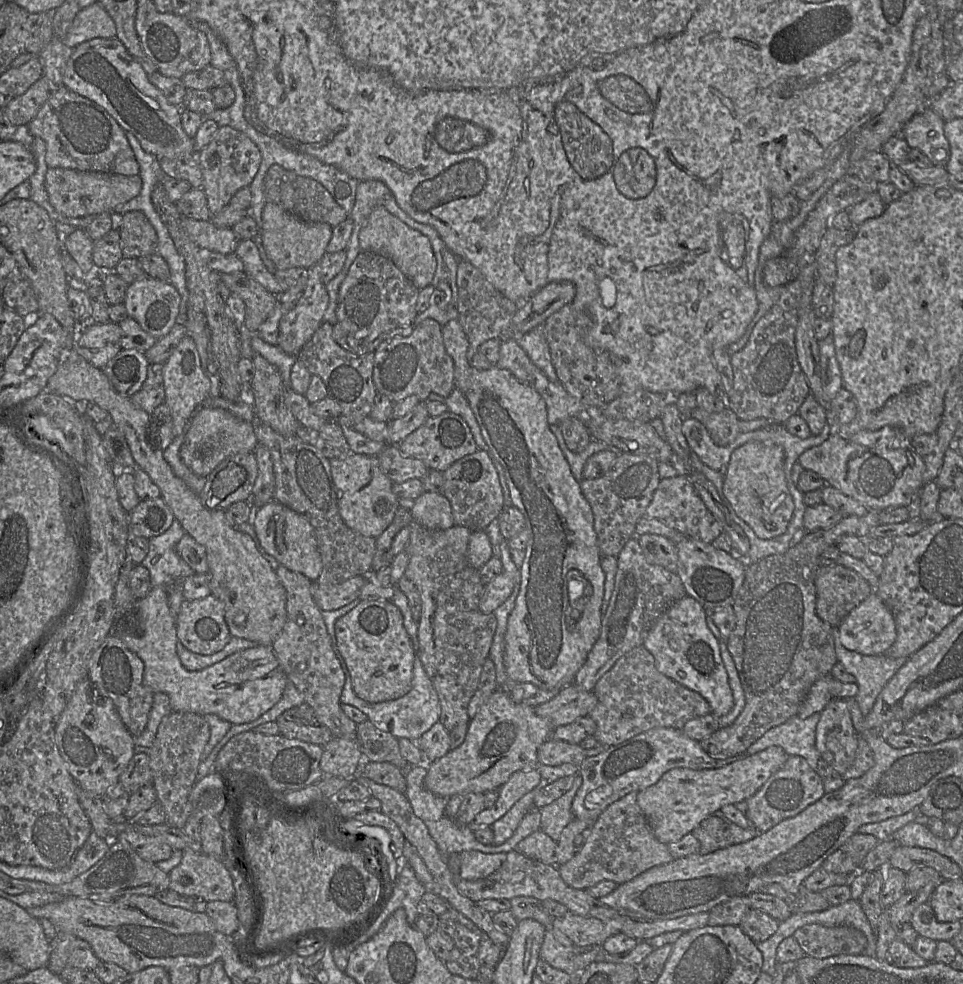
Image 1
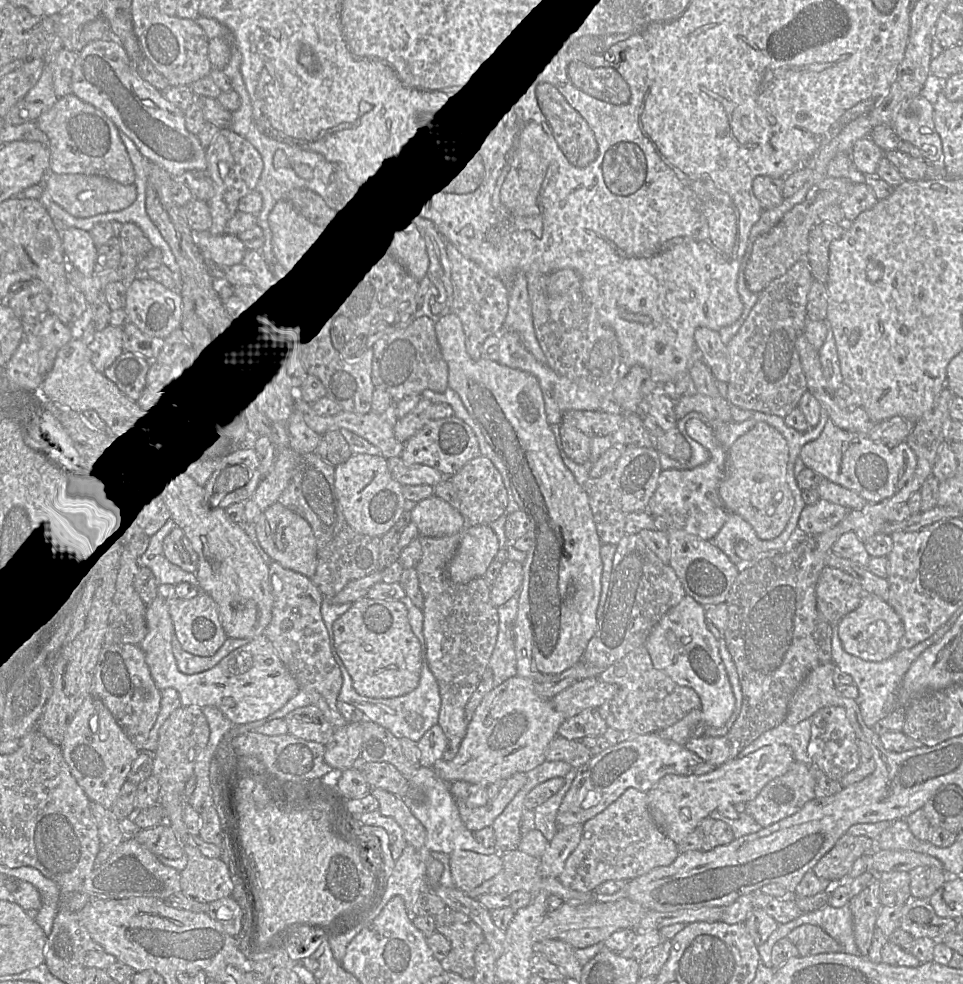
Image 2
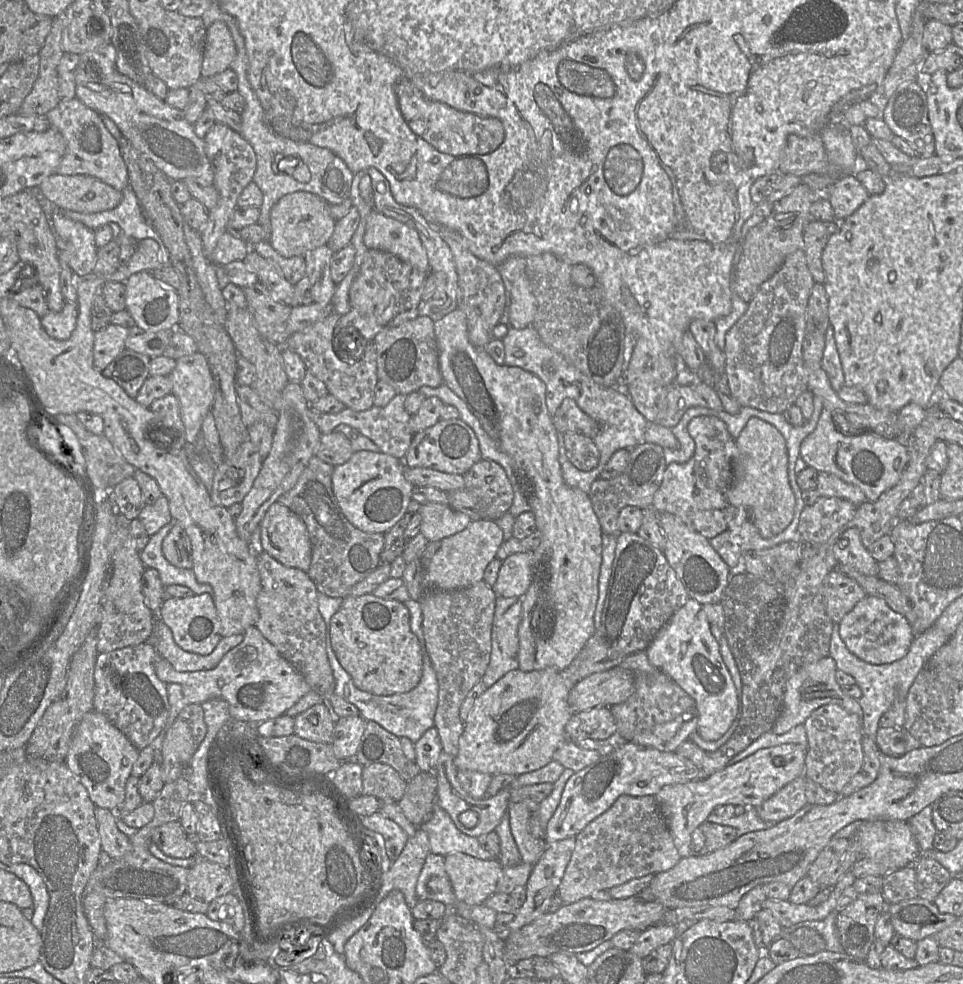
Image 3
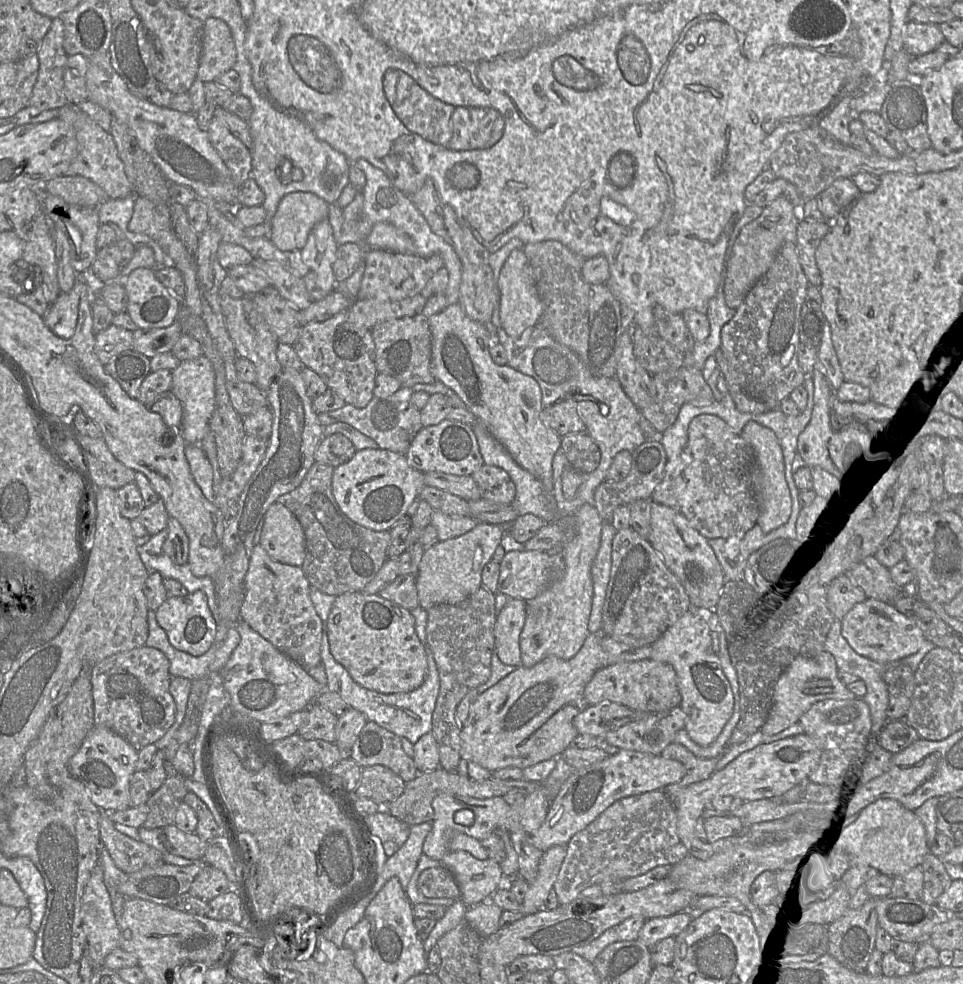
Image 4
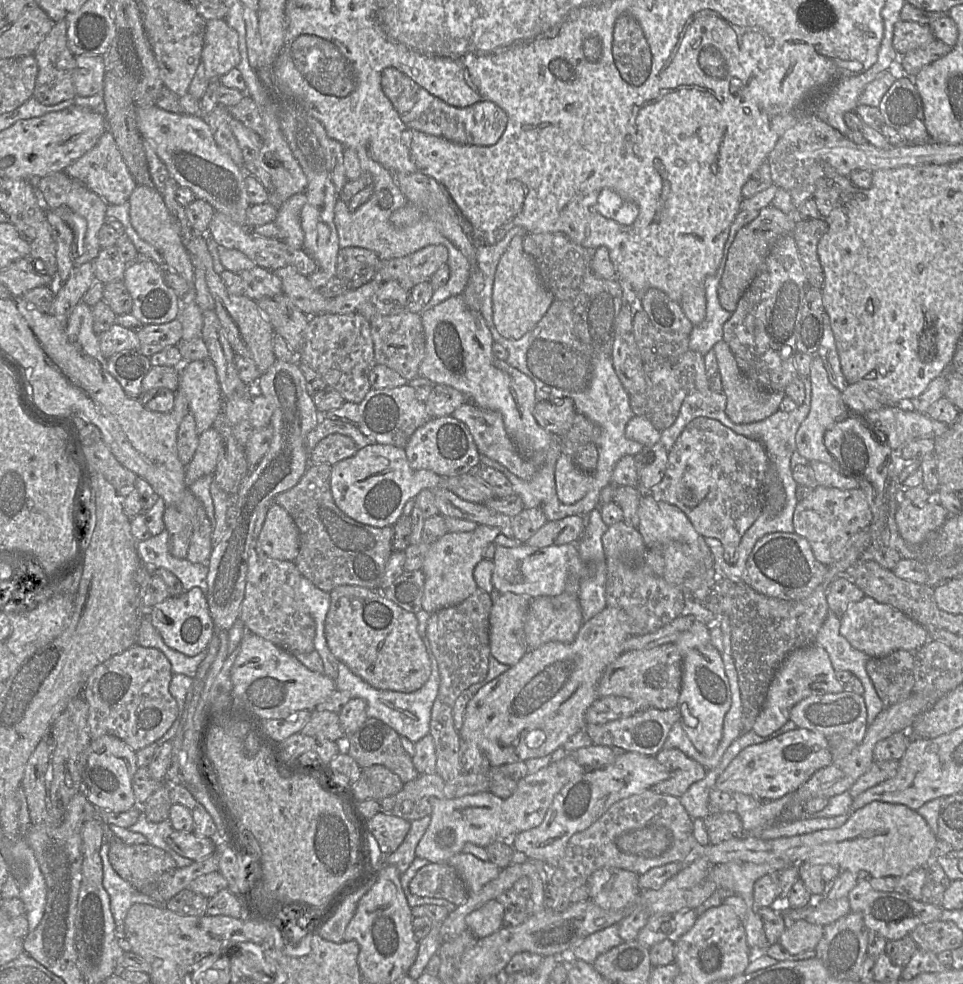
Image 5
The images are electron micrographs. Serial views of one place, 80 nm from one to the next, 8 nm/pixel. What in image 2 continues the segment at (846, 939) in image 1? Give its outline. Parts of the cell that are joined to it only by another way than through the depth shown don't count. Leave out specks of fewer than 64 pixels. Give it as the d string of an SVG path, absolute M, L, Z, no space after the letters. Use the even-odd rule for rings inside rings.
M804 924L788 934L800 956L842 952L841 945L817 925Z

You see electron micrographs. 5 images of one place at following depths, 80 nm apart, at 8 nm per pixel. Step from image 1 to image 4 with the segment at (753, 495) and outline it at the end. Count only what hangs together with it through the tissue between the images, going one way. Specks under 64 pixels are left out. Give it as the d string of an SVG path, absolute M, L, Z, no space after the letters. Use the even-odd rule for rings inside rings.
M749 421L744 426L741 436L751 445L754 452L751 486L759 505L757 522L764 531L772 531L782 526L789 519L792 510L791 494L785 478L782 447L771 429L755 421Z

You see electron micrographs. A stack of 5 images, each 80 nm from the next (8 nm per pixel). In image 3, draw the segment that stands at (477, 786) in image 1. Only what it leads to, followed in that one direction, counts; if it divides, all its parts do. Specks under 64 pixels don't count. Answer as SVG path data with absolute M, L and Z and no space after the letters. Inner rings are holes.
M554 668L523 672L508 672L476 699L464 722L459 739L458 755L453 763L458 770L477 771L491 776L498 774L521 775L535 771L553 760L555 750L567 740L565 726L573 716L568 695L575 684L564 679L563 671Z

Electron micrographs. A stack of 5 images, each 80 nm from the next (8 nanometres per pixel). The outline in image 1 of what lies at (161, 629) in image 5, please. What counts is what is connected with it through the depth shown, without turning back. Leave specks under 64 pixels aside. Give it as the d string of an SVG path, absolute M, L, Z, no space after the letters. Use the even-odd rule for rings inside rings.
M214 595L184 600L175 621L178 640L196 654L215 654L232 637L225 620L224 604Z

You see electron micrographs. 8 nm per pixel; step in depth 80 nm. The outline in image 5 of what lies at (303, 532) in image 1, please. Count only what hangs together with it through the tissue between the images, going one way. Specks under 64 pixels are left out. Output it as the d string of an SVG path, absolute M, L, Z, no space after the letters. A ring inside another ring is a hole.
M273 503L258 537L263 552L270 558L294 562L299 553L299 529L290 514Z

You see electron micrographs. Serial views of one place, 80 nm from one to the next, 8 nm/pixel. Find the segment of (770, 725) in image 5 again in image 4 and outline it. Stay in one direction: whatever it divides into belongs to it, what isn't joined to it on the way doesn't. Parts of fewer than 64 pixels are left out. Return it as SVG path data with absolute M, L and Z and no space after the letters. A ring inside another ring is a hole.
M823 650L814 657L797 657L779 677L773 694L773 705L770 714L761 728L766 735L774 735L799 722L801 716L806 713L816 702L837 699L848 700L856 696L848 690L837 678L835 659L832 654Z

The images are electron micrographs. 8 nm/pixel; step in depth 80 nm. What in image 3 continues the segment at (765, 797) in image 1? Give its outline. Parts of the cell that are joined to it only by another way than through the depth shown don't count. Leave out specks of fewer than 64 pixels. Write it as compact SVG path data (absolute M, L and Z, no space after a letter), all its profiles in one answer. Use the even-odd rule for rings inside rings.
M804 774L795 778L756 806L759 817L766 822L780 822L794 815L807 804L805 785Z

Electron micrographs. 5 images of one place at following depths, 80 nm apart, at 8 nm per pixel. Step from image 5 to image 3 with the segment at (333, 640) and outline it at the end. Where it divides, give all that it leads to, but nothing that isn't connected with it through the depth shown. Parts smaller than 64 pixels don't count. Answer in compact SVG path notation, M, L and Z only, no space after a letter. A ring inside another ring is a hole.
M372 594L346 596L342 600L340 609L331 618L330 638L339 663L359 690L376 696L407 693L413 690L422 678L421 647L417 636L411 630L410 612L400 601L385 600Z

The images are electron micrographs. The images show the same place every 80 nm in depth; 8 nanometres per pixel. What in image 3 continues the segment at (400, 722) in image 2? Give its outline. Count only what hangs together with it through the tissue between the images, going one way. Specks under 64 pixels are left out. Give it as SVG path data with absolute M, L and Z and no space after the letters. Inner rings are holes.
M318 593L318 608L326 626L326 652L335 679L334 694L355 705L360 712L360 716L366 721L374 721L395 736L399 738L407 737L415 744L429 728L434 726L434 717L439 697L438 679L432 667L424 639L423 614L420 601L409 599L404 604L410 612L411 630L417 636L421 647L423 659L422 678L419 684L407 693L394 694L391 696L376 696L359 690L355 686L351 676L341 666L333 651L330 638L330 621L332 616L340 609L342 600L343 598L329 597L323 593Z

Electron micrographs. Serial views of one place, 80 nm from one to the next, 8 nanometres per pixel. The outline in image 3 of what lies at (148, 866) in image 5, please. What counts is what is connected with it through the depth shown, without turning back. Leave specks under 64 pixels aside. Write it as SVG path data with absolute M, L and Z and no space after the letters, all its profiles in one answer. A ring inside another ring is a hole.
M95 807L95 818L102 851L112 859L118 859L131 850L130 838L118 829L116 824L118 817L113 811Z

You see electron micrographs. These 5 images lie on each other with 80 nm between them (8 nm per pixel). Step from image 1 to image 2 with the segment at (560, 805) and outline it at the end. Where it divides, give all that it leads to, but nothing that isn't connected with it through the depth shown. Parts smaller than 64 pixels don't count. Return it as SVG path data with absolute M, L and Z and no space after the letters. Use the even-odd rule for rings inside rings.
M571 768L564 777L563 787L546 802L533 810L535 814L535 828L539 830L549 842L559 830L556 822L557 812L565 794L571 787L576 772L577 770L575 768Z

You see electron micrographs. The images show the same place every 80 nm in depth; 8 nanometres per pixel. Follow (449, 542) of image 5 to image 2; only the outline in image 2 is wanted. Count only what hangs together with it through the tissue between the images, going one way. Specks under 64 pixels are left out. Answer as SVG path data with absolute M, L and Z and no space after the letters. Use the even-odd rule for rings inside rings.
M489 525L466 526L448 566L450 579L466 584L483 577L498 550L498 537Z

